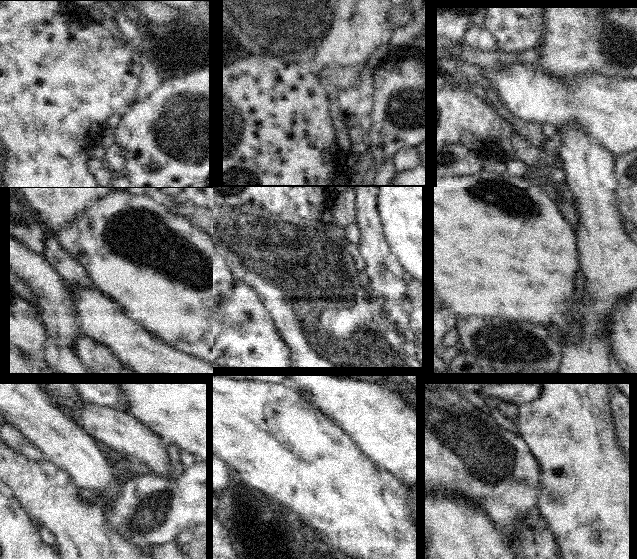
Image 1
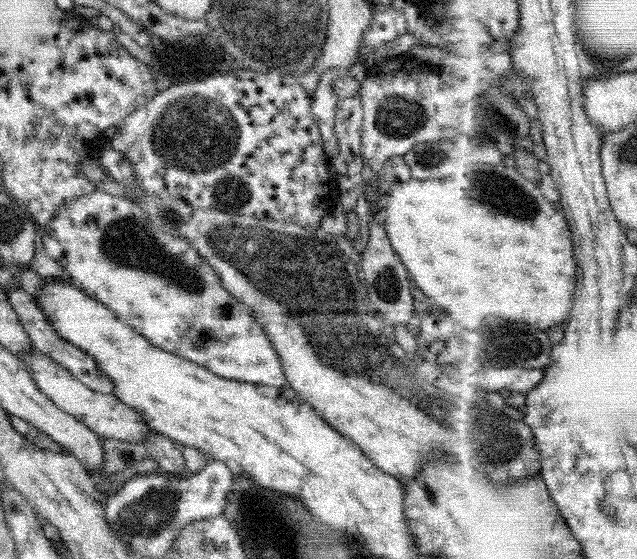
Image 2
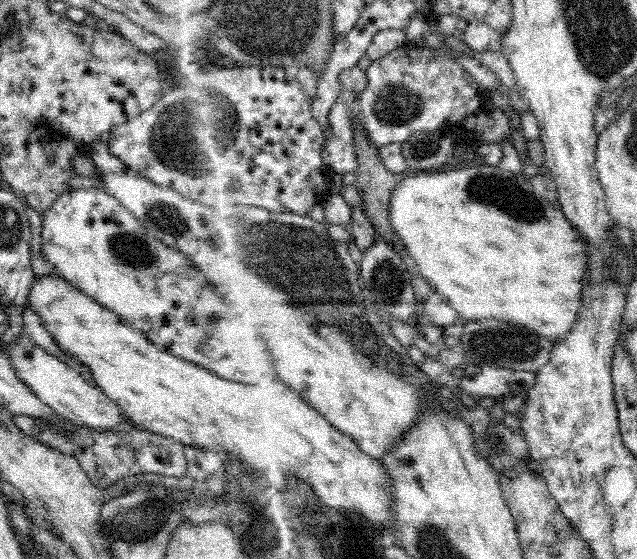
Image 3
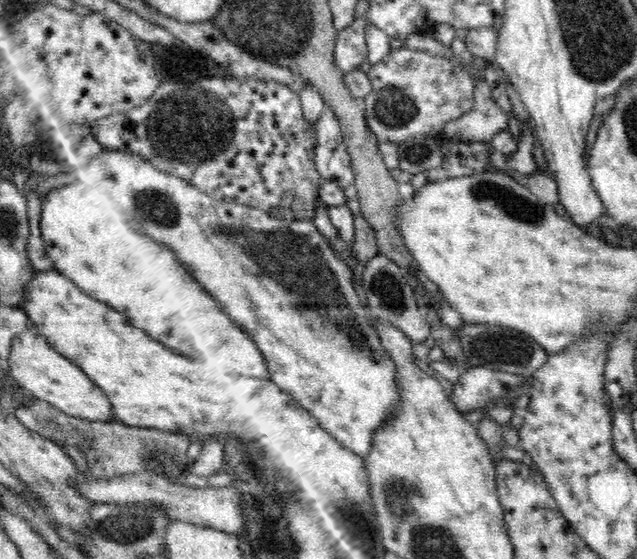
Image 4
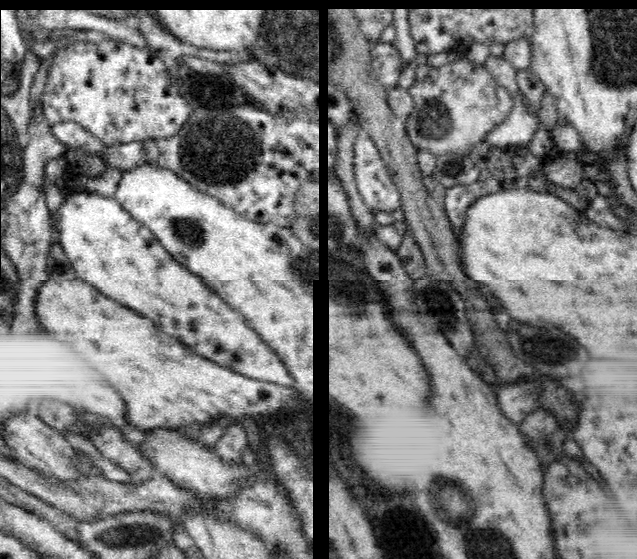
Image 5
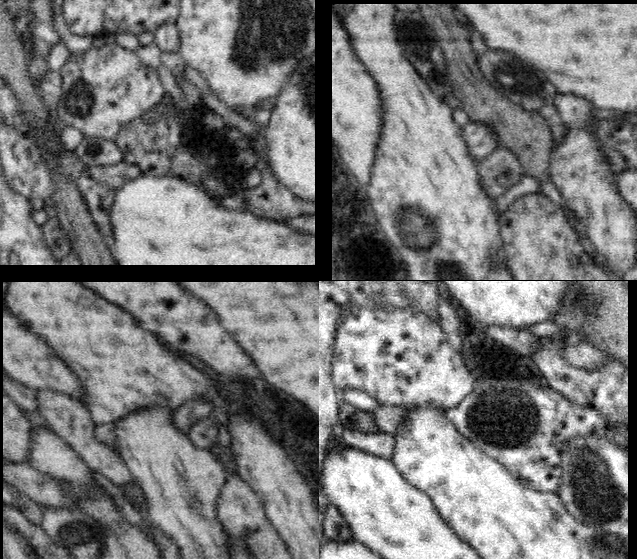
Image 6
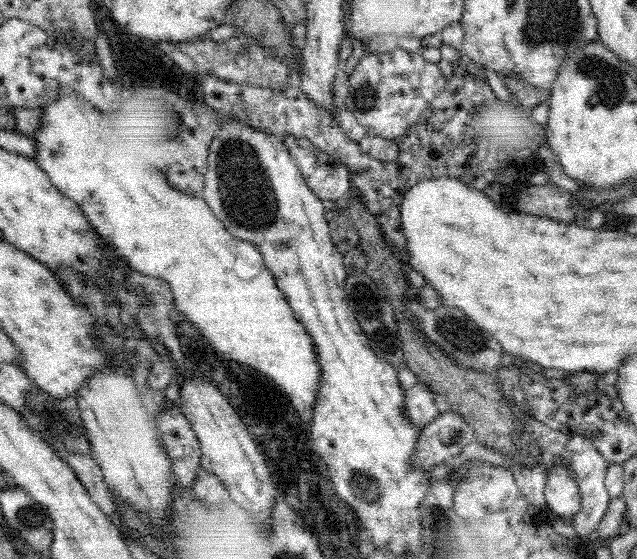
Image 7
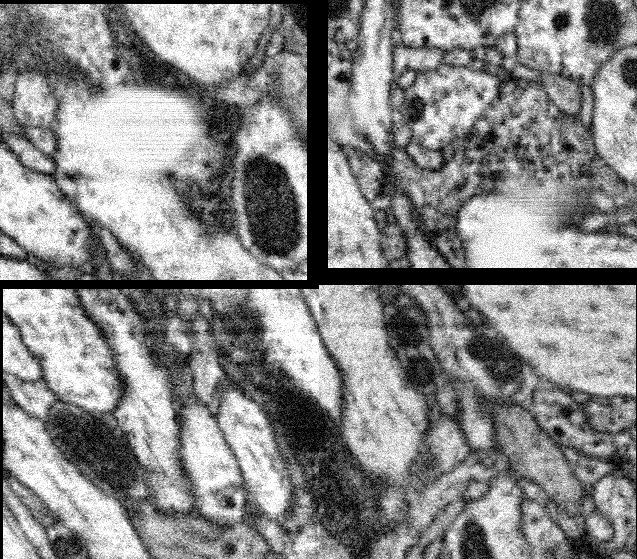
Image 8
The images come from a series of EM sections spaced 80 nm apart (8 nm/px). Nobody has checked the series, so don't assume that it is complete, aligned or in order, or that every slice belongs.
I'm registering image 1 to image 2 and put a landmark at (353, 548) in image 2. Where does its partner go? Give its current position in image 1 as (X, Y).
(344, 545)

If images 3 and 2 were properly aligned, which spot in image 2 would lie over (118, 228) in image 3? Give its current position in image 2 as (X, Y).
(117, 227)

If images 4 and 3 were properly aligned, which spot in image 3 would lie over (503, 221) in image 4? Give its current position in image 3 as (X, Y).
(506, 220)

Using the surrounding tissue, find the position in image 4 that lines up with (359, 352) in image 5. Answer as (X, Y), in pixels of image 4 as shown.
(312, 345)

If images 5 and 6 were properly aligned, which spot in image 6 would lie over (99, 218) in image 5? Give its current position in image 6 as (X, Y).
(380, 478)

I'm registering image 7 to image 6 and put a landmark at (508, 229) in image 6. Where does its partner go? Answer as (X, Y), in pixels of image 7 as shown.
(457, 486)

